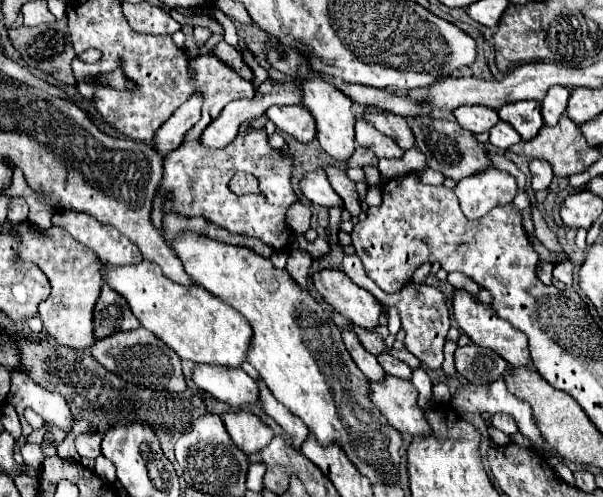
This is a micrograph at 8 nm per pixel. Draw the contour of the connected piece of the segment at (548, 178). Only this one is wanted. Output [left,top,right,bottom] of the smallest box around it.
[530,160,554,190]

